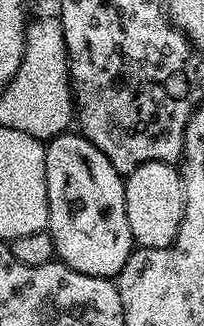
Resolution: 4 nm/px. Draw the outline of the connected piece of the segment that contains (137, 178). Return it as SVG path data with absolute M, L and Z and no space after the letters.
M144 162L124 176L124 210L128 214L128 230L140 248L167 248L180 230L184 216L182 173L174 164Z

